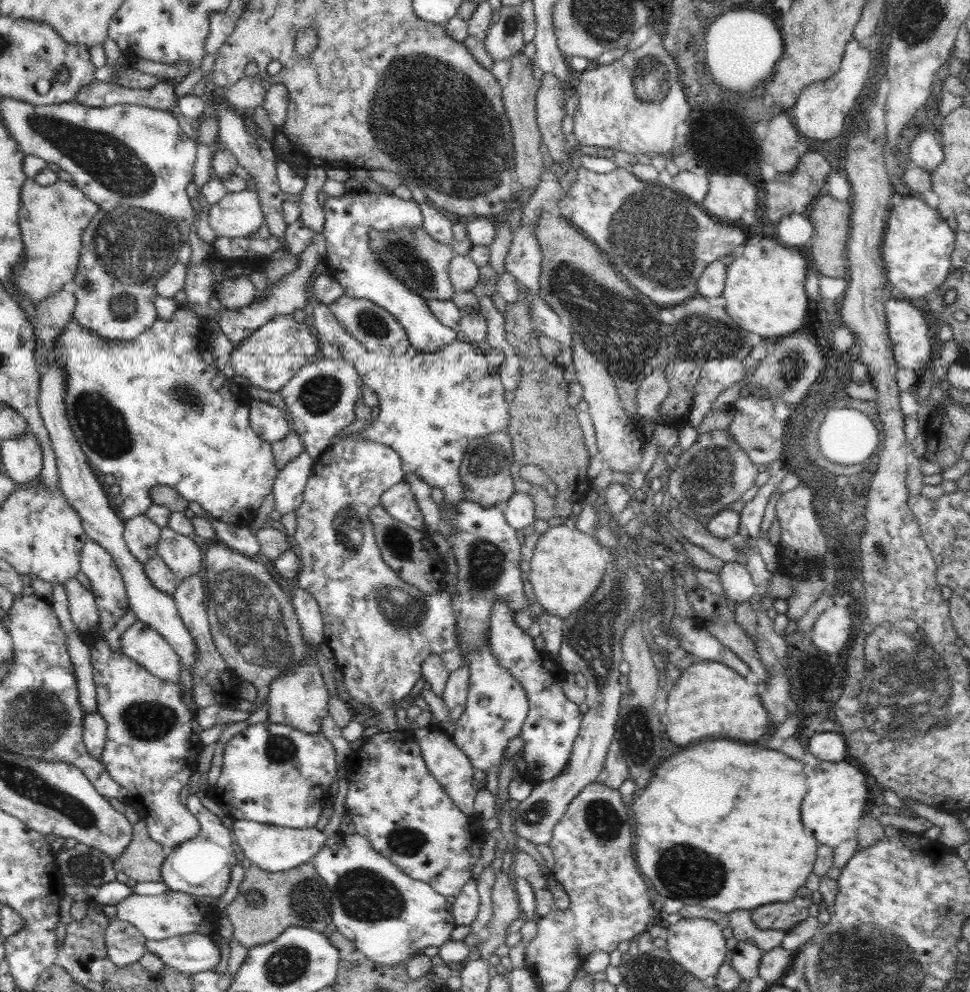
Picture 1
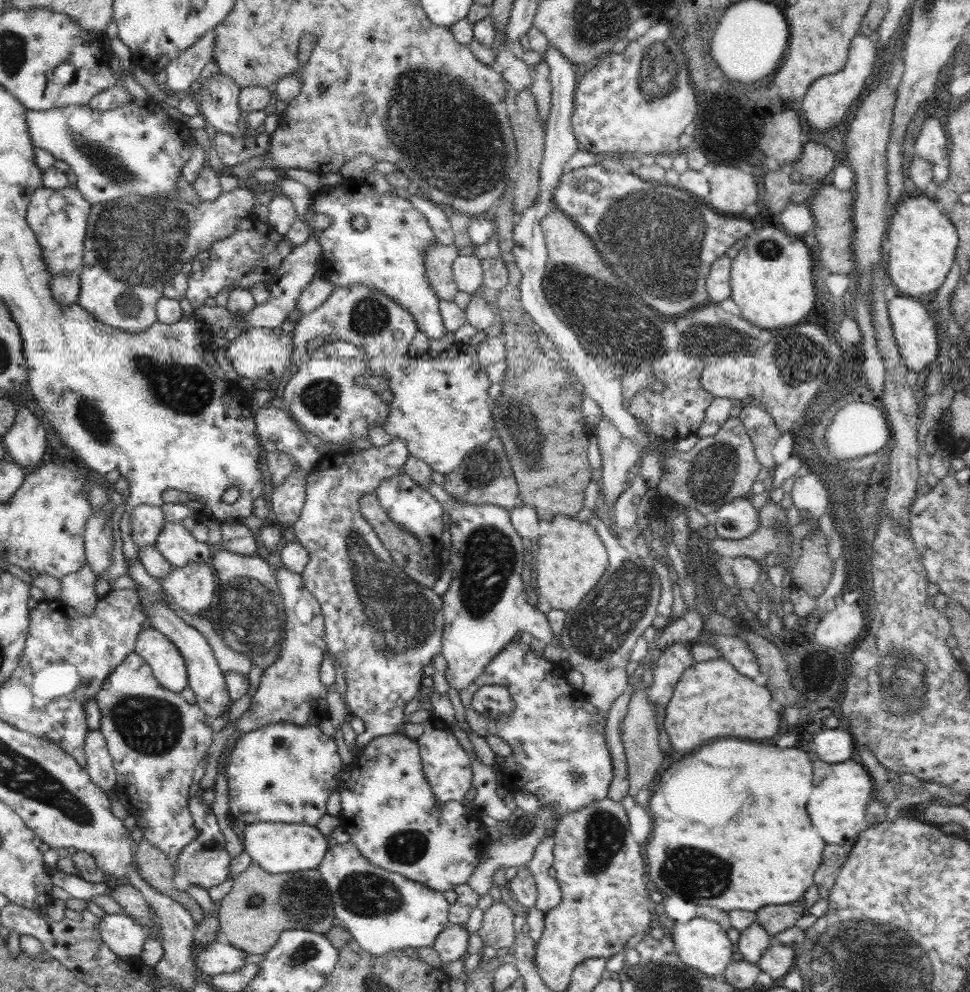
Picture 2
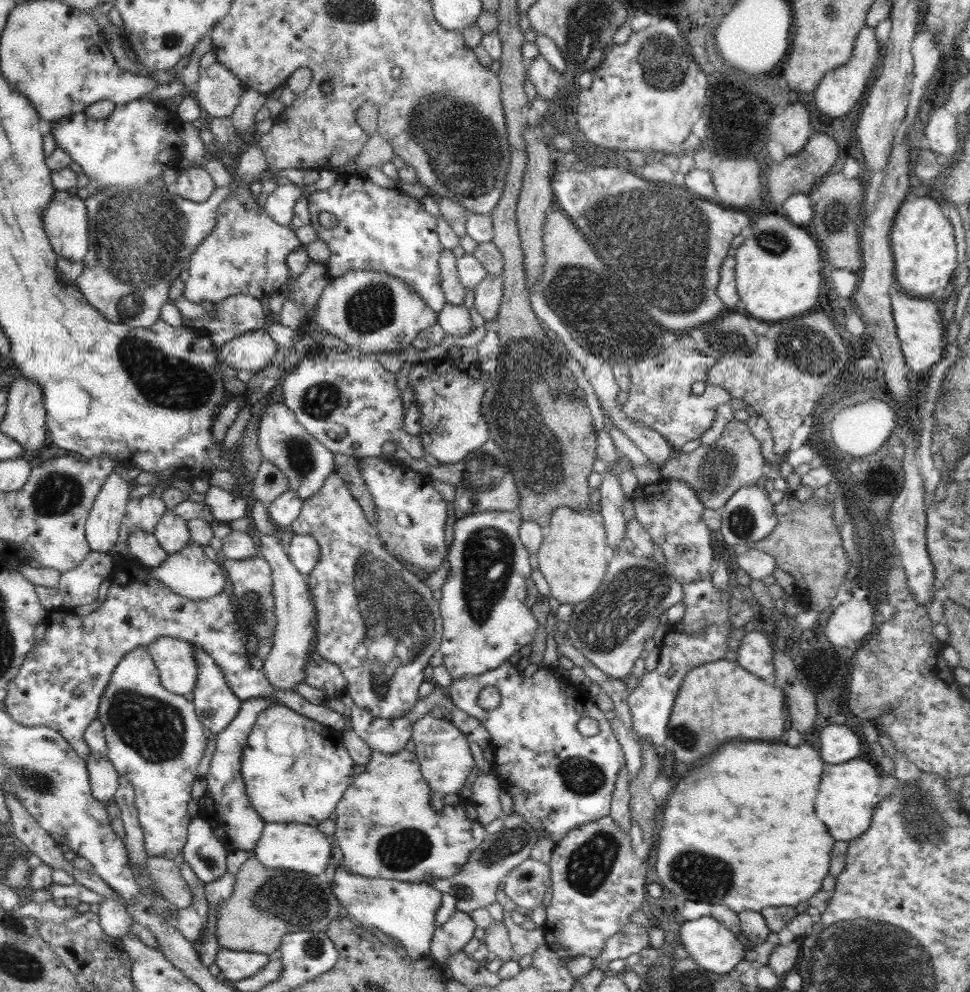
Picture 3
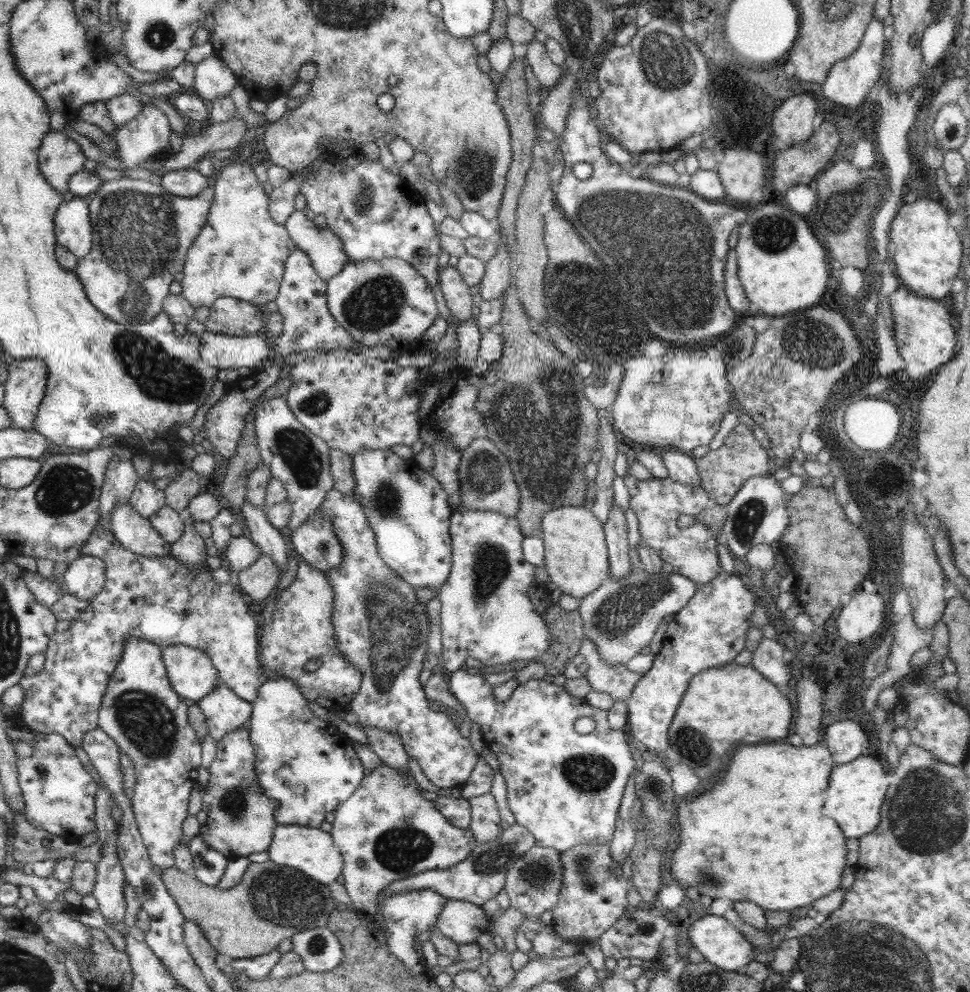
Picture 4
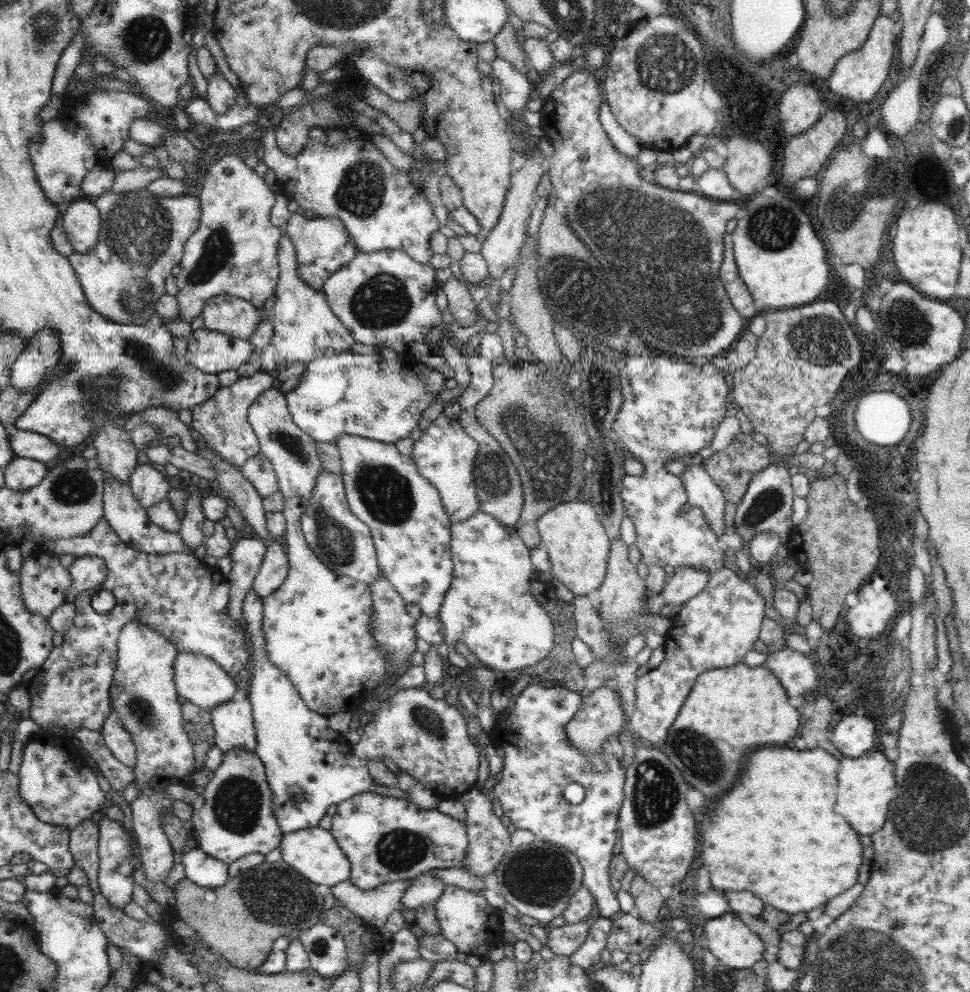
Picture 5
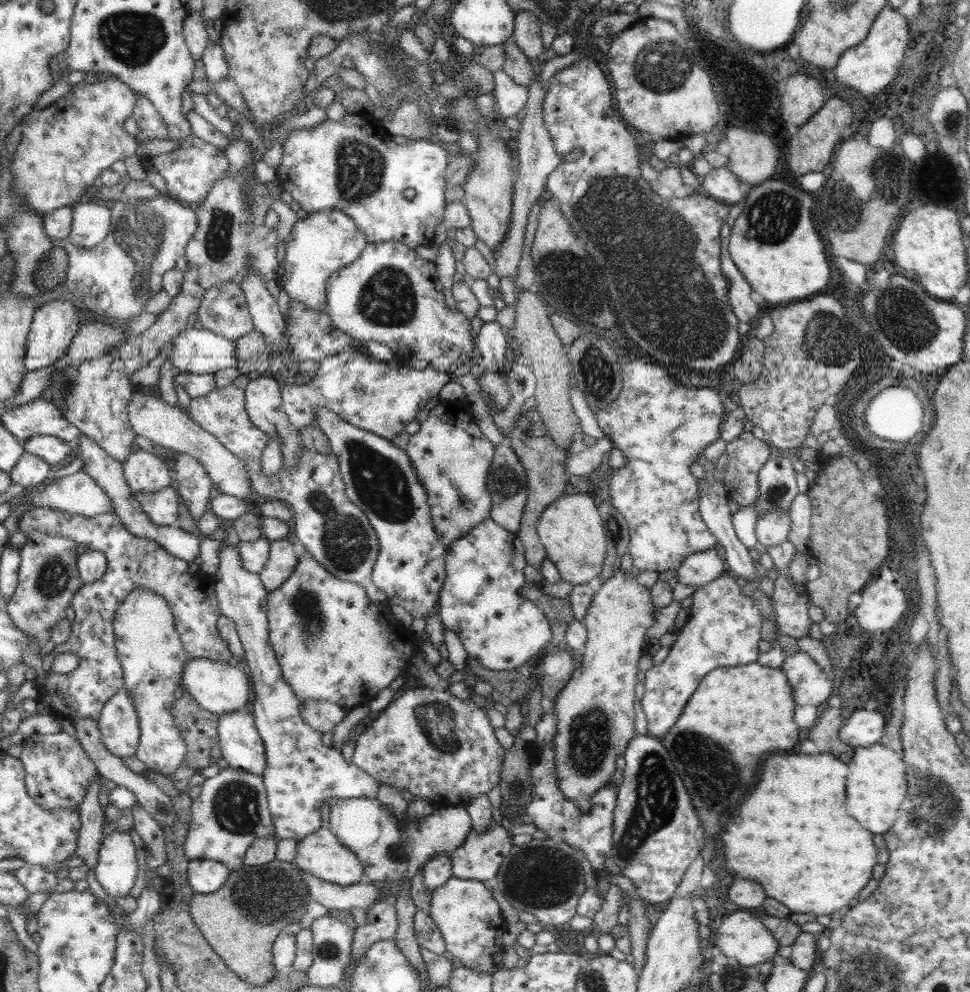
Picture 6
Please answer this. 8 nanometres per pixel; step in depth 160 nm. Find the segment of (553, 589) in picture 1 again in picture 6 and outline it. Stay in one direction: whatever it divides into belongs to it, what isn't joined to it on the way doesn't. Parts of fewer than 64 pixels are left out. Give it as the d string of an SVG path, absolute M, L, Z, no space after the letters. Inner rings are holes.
M565 492L544 509L538 521L537 534L548 560L556 566L562 580L572 586L595 584L606 555L606 536L593 496Z

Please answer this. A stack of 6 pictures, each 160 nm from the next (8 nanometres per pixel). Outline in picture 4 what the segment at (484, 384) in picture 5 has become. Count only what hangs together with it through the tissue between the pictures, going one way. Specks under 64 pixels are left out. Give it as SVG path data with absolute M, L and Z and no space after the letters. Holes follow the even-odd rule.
M476 319L466 320L466 322L460 322L457 332L457 341L460 347L458 348L458 356L453 359L457 367L467 368L476 373L483 374L483 371L479 370L477 366L479 355L479 344L481 341L481 331L476 324Z

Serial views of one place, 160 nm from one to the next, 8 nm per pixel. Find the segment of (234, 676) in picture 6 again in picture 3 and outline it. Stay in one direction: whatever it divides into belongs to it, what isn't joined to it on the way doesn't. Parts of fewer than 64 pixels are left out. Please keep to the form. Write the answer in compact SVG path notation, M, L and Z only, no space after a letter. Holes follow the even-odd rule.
M169 636L158 637L147 644L148 653L160 671L160 684L177 695L185 695L194 690L198 675L196 653L193 646Z

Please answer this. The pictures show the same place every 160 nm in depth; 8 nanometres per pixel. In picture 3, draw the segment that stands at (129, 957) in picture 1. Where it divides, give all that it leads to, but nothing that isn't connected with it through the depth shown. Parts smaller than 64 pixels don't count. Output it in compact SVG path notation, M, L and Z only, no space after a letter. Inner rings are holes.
M103 898L99 908L99 925L108 936L119 940L124 938L131 929L132 921L124 903L113 898Z

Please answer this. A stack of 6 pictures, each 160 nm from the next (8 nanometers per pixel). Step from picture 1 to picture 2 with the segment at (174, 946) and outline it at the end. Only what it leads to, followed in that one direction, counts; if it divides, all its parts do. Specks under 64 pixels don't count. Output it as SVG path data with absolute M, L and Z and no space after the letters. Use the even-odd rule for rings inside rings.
M223 939L209 942L201 947L193 942L193 961L206 975L231 973L244 966L246 952Z

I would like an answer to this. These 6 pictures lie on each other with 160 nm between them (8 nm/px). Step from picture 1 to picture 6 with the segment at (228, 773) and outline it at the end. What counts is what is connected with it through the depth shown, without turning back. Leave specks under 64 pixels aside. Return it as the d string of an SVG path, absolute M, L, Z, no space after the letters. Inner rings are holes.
M220 540L220 553L218 553L218 571L214 574L216 585L212 584L210 591L218 600L218 607L222 616L230 619L236 627L239 639L243 644L252 692L255 694L252 704L252 716L256 728L262 737L265 748L266 768L263 772L263 783L267 790L267 804L270 811L274 832L278 839L293 838L299 841L305 836L316 832L321 826L320 807L327 799L376 799L380 783L374 780L366 771L358 768L353 762L348 762L342 757L341 751L334 747L326 747L322 743L322 733L310 728L301 715L301 701L296 698L293 690L283 679L276 656L269 643L267 627L267 599L268 592L264 589L258 574L247 572L242 567L240 553L236 546L230 545L228 540Z

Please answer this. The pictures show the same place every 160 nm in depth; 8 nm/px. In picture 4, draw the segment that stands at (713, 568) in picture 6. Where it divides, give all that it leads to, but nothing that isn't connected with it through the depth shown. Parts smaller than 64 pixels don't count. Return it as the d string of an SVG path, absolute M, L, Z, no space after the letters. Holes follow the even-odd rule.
M632 569L629 575L618 580L608 576L595 592L583 597L584 600L577 609L583 622L583 636L597 644L596 648L602 660L607 660L610 665L626 664L630 658L650 644L662 619L675 614L688 604L690 598L696 594L696 590L698 590L698 585L677 572L665 573L662 571L650 574L642 569Z

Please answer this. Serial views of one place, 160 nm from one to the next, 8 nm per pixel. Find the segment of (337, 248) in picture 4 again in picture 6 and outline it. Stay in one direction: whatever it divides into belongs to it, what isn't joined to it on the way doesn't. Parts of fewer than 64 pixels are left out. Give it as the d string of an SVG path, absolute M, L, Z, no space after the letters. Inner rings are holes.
M325 209L310 212L306 218L294 223L285 241L284 275L278 282L286 290L290 301L327 314L328 277L353 263L368 243L365 234L342 211Z

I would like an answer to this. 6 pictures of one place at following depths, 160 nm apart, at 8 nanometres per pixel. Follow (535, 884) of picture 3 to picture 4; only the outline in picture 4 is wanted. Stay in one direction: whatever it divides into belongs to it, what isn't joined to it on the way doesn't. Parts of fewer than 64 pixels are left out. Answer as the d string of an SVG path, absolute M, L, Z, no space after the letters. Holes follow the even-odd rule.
M535 844L526 854L515 860L505 876L504 892L508 894L511 907L520 910L529 918L538 919L545 910L558 904L563 868L559 859L561 851Z

